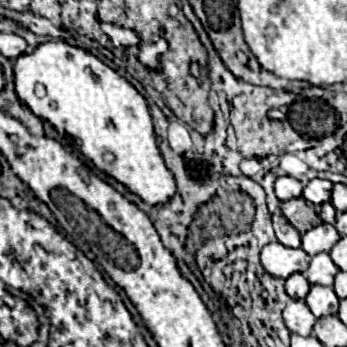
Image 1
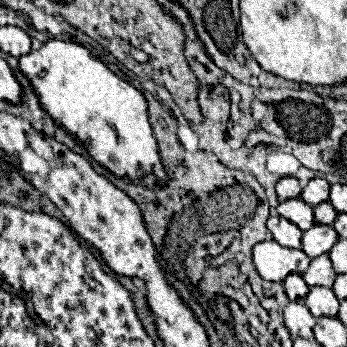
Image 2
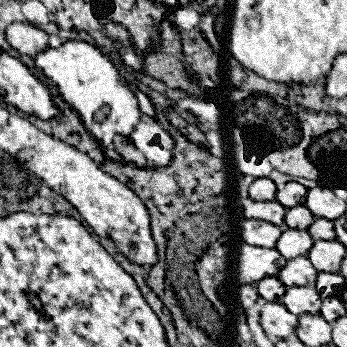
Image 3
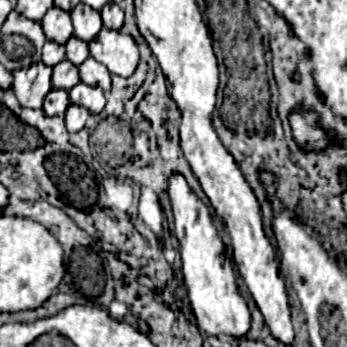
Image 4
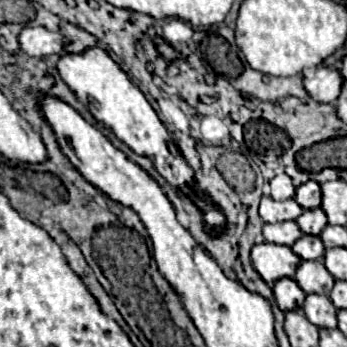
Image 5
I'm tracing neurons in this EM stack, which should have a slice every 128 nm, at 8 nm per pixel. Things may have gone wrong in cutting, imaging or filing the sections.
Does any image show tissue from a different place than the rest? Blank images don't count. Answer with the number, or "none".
none

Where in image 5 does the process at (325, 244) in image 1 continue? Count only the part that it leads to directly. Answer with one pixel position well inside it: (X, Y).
(310, 248)

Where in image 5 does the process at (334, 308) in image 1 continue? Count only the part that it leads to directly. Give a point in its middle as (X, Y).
(318, 309)

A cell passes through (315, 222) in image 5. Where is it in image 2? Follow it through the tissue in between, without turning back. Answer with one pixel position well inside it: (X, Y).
(324, 214)

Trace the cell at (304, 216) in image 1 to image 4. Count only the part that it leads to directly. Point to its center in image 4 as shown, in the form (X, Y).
(93, 97)

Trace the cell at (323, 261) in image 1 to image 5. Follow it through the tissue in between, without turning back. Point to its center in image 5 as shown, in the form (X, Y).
(314, 279)

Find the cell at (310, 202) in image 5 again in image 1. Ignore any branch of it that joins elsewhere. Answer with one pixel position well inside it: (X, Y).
(319, 191)

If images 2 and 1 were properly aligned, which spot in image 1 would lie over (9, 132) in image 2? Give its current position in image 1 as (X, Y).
(9, 132)

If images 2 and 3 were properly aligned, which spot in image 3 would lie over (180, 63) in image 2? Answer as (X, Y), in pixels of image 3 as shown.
(196, 64)

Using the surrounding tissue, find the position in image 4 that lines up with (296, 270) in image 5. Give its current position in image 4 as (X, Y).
(100, 35)

